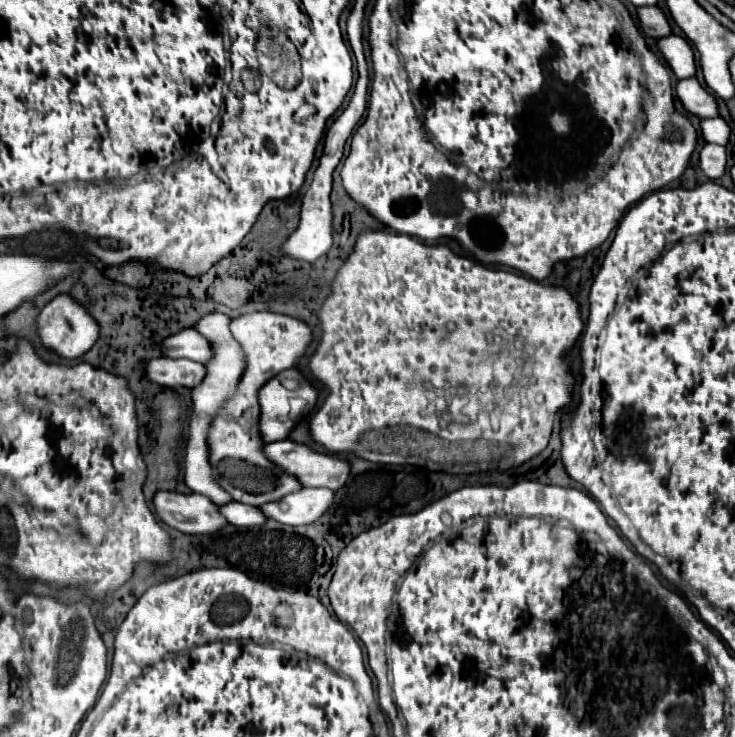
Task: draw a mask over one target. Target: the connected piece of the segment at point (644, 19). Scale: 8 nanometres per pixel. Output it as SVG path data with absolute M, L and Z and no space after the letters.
M639 7L637 9L637 23L645 37L661 39L665 35L671 35L671 27L667 23L665 13L659 7Z

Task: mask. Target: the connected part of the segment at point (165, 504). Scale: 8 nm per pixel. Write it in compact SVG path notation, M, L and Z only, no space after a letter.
M157 491L153 507L161 523L189 535L213 533L227 525L225 519L217 515L217 505L197 493L183 495L177 491Z

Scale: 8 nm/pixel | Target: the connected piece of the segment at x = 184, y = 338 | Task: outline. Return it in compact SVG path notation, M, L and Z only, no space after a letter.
M183 329L177 335L163 339L161 355L171 359L191 359L191 361L205 363L211 355L211 347L209 341L205 341L205 337L197 335L197 331Z

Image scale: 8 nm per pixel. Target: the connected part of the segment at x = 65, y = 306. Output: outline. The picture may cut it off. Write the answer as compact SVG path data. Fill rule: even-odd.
M59 295L51 299L35 317L35 325L37 325L37 335L39 335L41 345L65 359L81 357L93 347L93 343L99 337L99 325L69 295Z

